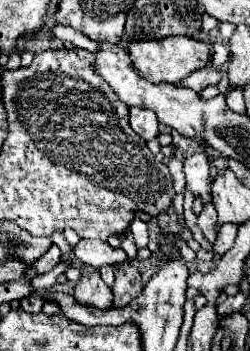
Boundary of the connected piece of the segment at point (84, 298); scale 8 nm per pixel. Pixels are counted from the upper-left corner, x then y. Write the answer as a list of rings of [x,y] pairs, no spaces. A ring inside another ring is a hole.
[[[81,270],[81,278],[75,286],[75,300],[85,306],[93,306],[99,310],[109,310],[113,306],[113,292],[101,280],[97,270]]]

